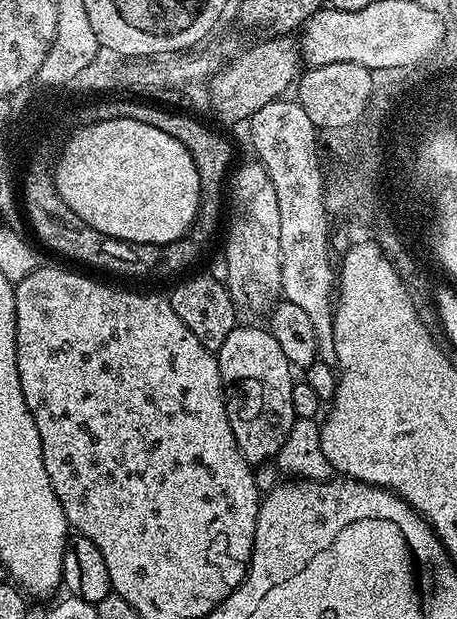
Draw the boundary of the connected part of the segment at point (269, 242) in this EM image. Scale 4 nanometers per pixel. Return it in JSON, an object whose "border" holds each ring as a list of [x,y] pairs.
{"border":[[[252,161],[253,163],[247,163],[234,170],[232,177],[230,178],[227,187],[227,216],[229,215],[229,221],[225,223],[225,229],[227,225],[227,233],[225,235],[225,275],[223,274],[227,290],[230,291],[231,298],[234,299],[236,306],[243,309],[247,307],[251,311],[265,311],[268,312],[282,296],[282,275],[281,275],[281,248],[280,248],[280,214],[278,200],[276,196],[275,186],[271,181],[269,173],[266,171],[266,167],[259,161]]]}

